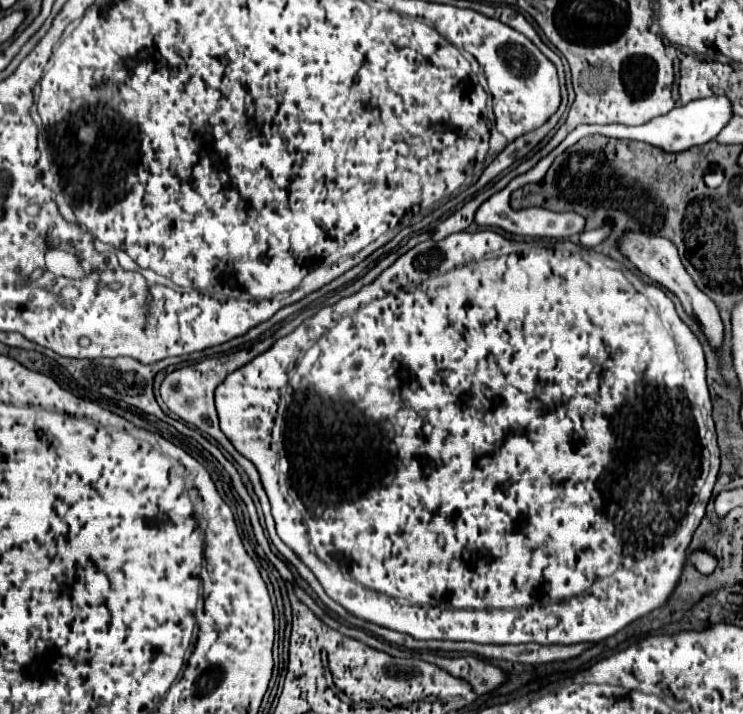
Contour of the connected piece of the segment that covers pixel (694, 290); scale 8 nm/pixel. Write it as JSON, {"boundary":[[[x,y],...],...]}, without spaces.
{"boundary":[[[625,233],[619,239],[619,249],[623,251],[623,255],[645,275],[649,275],[653,281],[657,281],[659,285],[663,285],[665,289],[669,289],[671,293],[677,295],[677,299],[681,301],[681,307],[685,309],[685,313],[689,317],[693,317],[699,325],[701,325],[701,333],[707,337],[709,345],[713,349],[719,349],[723,345],[723,321],[719,317],[719,309],[717,305],[695,285],[695,281],[691,279],[691,275],[685,271],[683,263],[679,261],[677,249],[675,245],[671,245],[671,241],[657,237],[657,235],[645,235],[645,233]]]}

